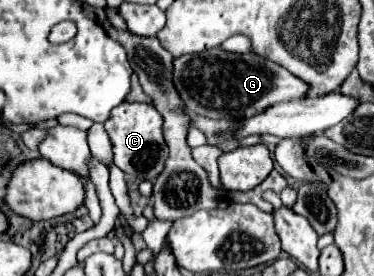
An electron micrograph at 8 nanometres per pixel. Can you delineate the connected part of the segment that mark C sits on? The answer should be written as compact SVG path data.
M123 102L117 108L113 108L109 120L105 122L105 130L109 132L109 138L113 142L115 166L119 166L131 178L153 182L157 178L157 174L163 170L165 158L169 154L167 144L163 140L161 126L163 126L163 118L155 110L153 104Z

